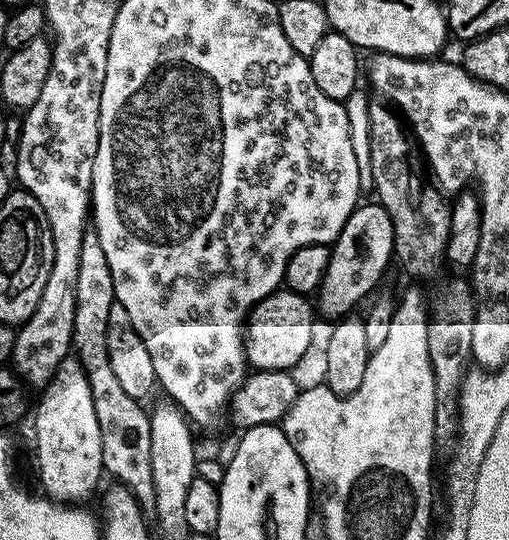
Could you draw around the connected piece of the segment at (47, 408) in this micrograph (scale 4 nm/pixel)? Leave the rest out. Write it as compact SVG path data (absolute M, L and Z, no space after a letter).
M75 356L64 358L56 373L43 386L40 402L36 405L36 461L40 464L40 485L47 496L56 503L72 503L88 497L102 478L102 443L98 431L98 417L94 415L94 403L90 395L88 374Z

